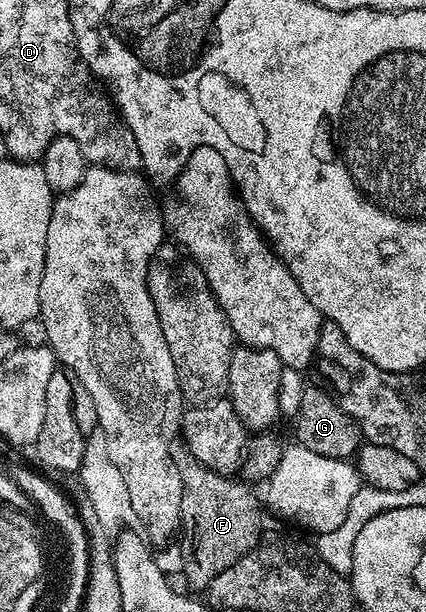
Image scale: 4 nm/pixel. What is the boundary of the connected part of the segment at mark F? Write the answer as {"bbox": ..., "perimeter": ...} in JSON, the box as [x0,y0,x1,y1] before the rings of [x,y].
{"bbox":[170,442,264,589],"perimeter":[[[171,442],[170,452],[182,482],[181,574],[186,575],[192,586],[205,589],[213,579],[220,577],[220,573],[224,573],[224,569],[228,569],[228,565],[236,565],[244,553],[258,544],[264,534],[261,519],[263,508],[259,496],[257,499],[245,482],[208,469],[208,465],[192,457],[185,443]]]}

